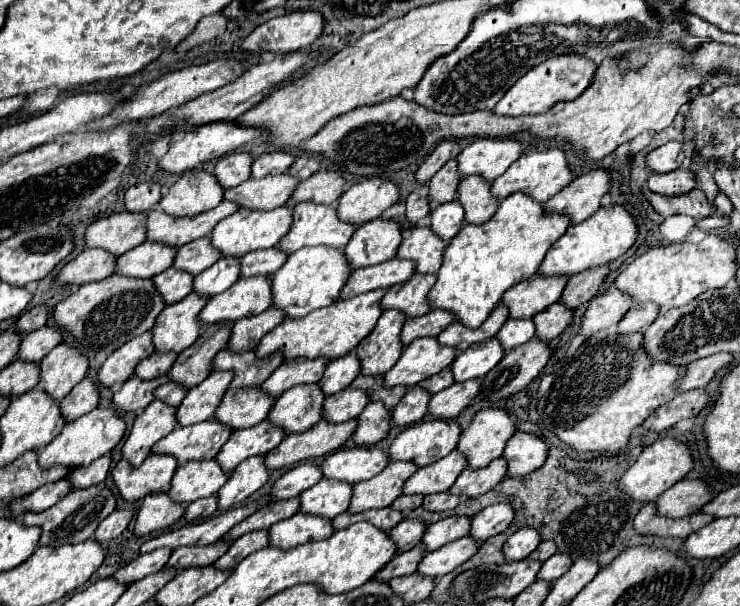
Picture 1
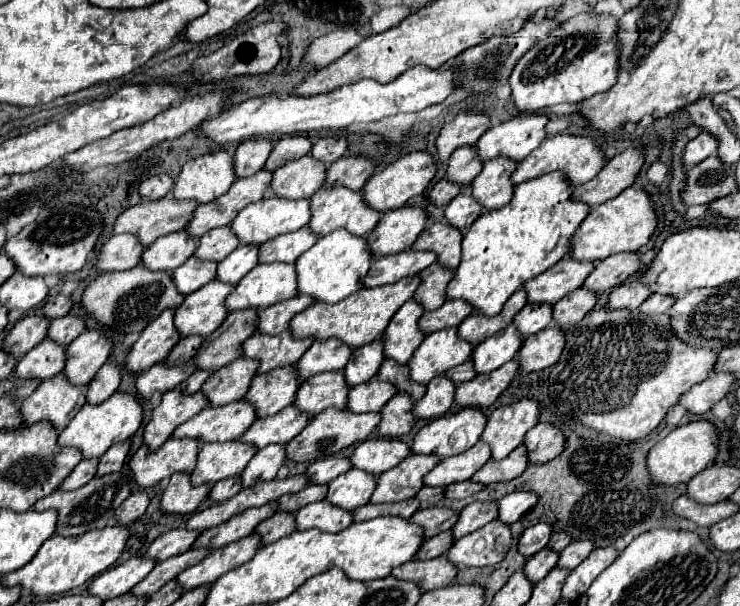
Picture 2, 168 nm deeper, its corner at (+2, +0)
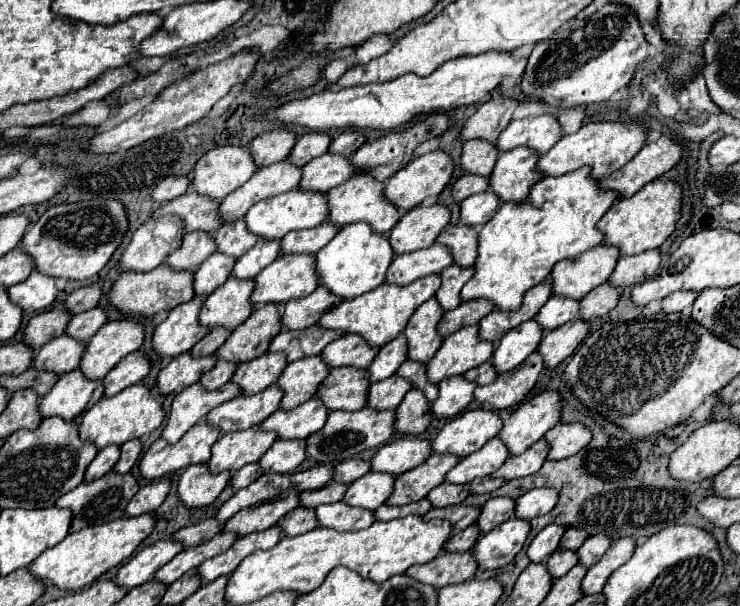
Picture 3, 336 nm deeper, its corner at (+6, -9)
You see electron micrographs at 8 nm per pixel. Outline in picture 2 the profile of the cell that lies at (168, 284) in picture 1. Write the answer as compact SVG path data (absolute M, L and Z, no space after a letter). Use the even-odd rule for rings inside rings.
M191 256L183 266L173 270L173 280L177 284L177 290L181 294L191 294L211 282L217 272L217 262L215 260L197 260Z

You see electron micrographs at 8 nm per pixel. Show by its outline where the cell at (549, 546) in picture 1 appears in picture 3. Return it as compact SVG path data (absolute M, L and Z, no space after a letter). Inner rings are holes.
M567 529L565 535L563 535L561 541L559 541L559 547L575 551L575 549L579 549L579 545L581 545L585 539L587 539L587 533L583 533L581 529Z

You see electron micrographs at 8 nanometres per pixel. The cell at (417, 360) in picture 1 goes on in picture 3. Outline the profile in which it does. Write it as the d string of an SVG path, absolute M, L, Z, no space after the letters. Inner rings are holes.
M477 325L461 327L445 337L433 359L427 363L429 383L439 383L451 375L463 375L469 369L489 361L493 345L477 339Z

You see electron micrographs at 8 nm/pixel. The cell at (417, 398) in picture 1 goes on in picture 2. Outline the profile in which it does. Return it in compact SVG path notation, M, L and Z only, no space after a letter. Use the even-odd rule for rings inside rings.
M435 376L435 380L431 380L427 384L427 394L415 402L413 412L417 418L425 418L425 420L433 420L443 416L445 412L449 412L455 404L455 382L447 376Z

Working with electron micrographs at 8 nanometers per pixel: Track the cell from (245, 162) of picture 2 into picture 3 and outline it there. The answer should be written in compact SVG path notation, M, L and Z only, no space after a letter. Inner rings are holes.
M273 129L267 133L257 135L249 149L253 155L253 161L259 169L269 167L273 163L279 163L287 157L287 153L291 151L291 145L295 145L295 135L287 129Z

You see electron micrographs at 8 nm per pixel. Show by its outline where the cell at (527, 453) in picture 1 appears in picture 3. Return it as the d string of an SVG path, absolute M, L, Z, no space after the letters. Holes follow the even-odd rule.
M581 423L555 425L545 433L543 439L549 445L547 461L561 461L583 449L591 441L591 431Z

